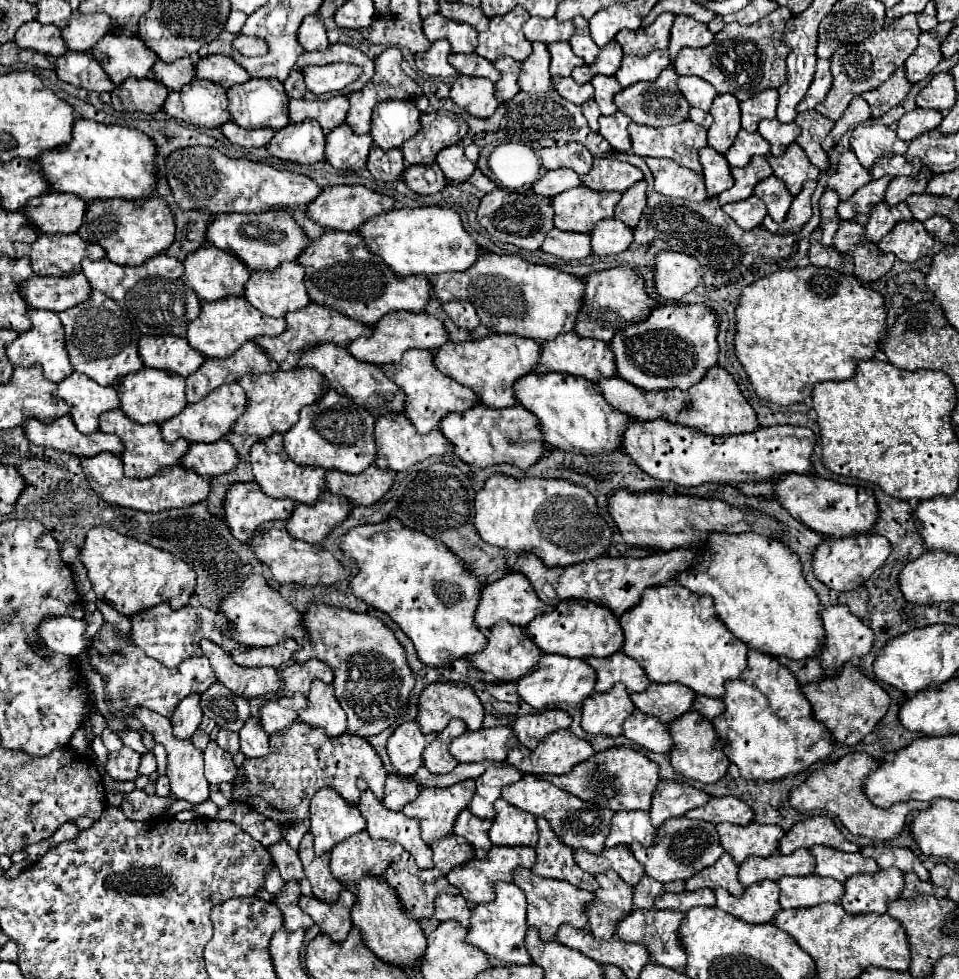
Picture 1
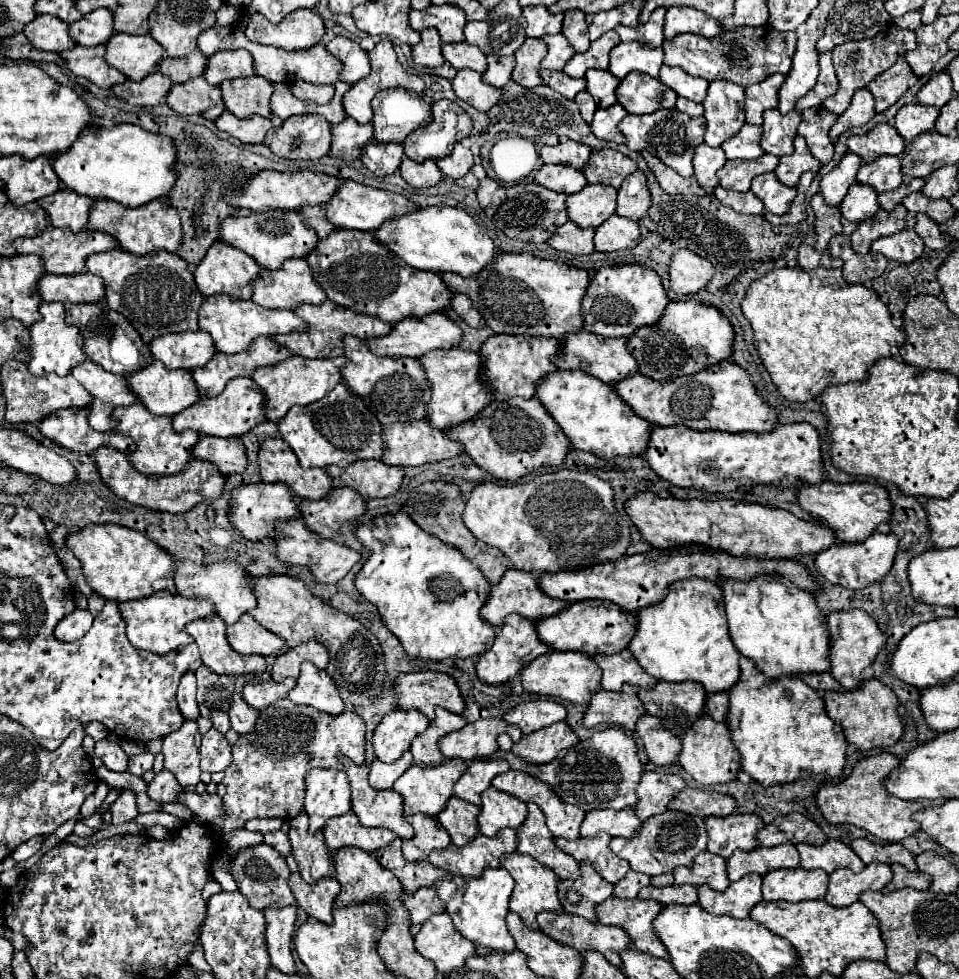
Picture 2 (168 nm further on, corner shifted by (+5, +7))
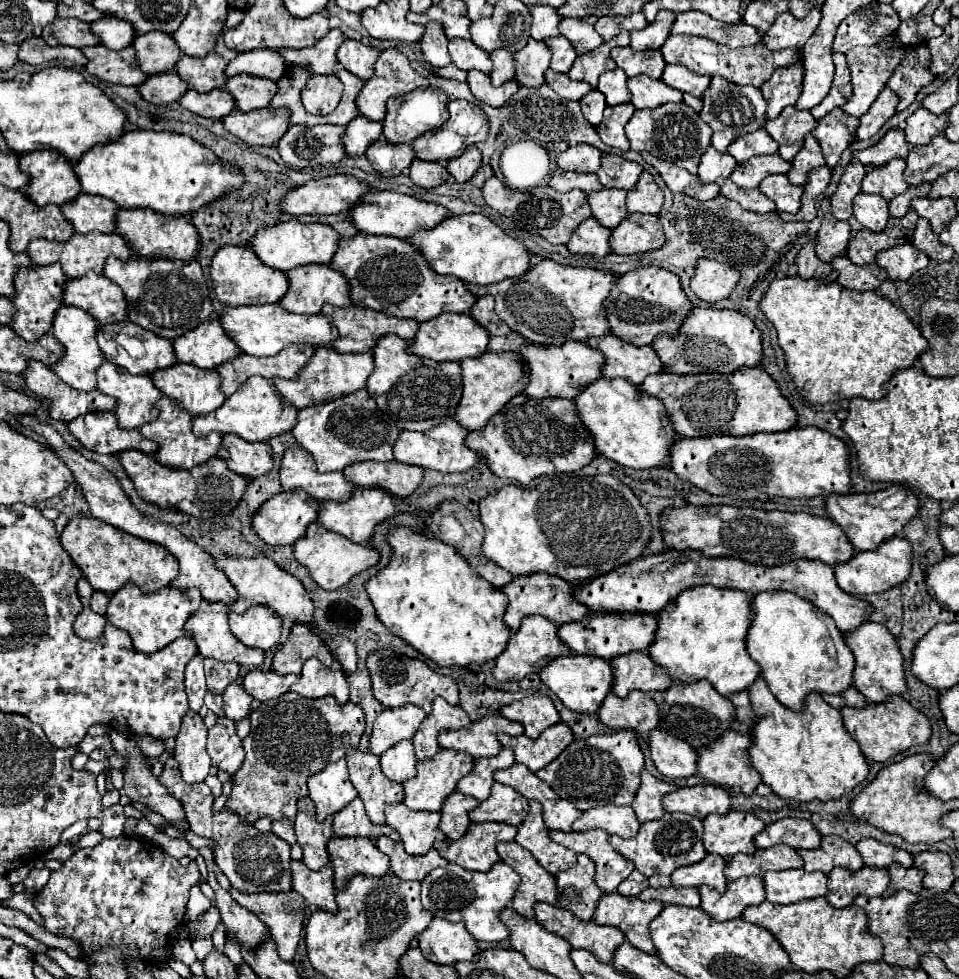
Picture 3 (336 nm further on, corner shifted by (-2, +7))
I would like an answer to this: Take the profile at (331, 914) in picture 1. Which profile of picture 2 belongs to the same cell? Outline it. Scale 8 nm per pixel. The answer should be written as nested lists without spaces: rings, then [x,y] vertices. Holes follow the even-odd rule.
[[[291,874],[289,888],[293,890],[299,908],[303,908],[307,916],[325,924],[333,922],[333,902],[341,892],[341,886],[335,878],[329,876],[317,884],[307,884],[301,874]]]

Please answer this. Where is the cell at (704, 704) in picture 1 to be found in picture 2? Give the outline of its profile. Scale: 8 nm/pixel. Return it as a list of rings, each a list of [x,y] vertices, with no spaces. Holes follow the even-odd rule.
[[[717,692],[717,694],[707,694],[707,702],[705,702],[705,710],[709,716],[713,716],[715,720],[725,720],[725,712],[729,706],[729,698],[727,692]]]

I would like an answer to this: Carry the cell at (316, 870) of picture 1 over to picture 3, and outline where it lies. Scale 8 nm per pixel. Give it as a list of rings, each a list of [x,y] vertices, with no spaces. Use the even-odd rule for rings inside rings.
[[[306,796],[306,798],[298,800],[298,814],[296,814],[294,824],[296,824],[298,844],[304,852],[302,862],[310,870],[320,870],[322,866],[326,866],[330,862],[326,844],[334,836],[332,816],[328,816],[324,822],[318,822],[316,812],[314,812],[314,802]]]

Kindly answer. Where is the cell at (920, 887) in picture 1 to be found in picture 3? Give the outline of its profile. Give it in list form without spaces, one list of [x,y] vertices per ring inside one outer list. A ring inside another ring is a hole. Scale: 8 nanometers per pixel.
[[[888,866],[888,872],[890,872],[890,884],[884,892],[884,896],[890,896],[892,892],[898,892],[898,890],[910,890],[910,892],[920,892],[922,890],[922,878],[924,878],[924,872],[920,868],[902,868],[902,866]]]

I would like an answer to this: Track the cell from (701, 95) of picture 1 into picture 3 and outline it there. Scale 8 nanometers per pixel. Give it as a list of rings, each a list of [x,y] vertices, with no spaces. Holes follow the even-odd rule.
[[[666,64],[662,80],[668,86],[672,86],[672,88],[676,88],[680,92],[694,94],[696,98],[700,98],[704,94],[704,90],[708,88],[708,84],[710,84],[710,76],[694,74],[686,66],[672,66],[672,64]]]

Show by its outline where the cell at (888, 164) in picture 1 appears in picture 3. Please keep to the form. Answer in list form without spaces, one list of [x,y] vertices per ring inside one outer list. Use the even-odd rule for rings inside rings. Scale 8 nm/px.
[[[898,158],[888,162],[886,166],[872,168],[862,180],[862,192],[880,194],[882,198],[892,200],[894,196],[902,194],[908,188],[904,180],[904,168],[906,168],[906,162]]]

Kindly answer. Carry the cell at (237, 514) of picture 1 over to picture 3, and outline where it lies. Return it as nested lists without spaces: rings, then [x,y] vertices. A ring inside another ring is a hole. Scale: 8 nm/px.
[[[302,490],[280,492],[276,494],[276,498],[270,498],[268,502],[264,502],[264,506],[260,506],[252,526],[258,538],[264,540],[266,544],[278,544],[278,546],[294,544],[300,536],[304,536],[308,524],[318,520],[318,512],[320,512],[320,502],[316,498],[306,496]]]

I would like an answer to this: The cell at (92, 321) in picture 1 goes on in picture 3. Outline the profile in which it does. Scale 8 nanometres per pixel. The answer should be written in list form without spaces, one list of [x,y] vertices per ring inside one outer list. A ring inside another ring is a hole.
[[[138,326],[136,338],[140,338],[144,348],[146,348],[146,356],[142,360],[134,360],[128,352],[116,352],[116,348],[118,348],[116,342],[112,342],[112,346],[108,346],[106,358],[110,362],[114,362],[116,366],[128,370],[130,374],[152,374],[156,370],[170,368],[178,362],[170,340],[160,338],[160,336],[156,336],[150,330],[144,330],[140,326]]]

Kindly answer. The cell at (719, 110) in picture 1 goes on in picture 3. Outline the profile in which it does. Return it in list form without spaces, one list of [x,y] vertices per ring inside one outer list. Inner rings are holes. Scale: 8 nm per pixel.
[[[714,76],[708,90],[704,92],[702,96],[702,102],[704,102],[704,108],[700,112],[700,118],[714,130],[712,134],[712,146],[718,150],[718,152],[726,152],[728,146],[748,134],[748,132],[754,132],[754,130],[760,130],[764,128],[764,122],[766,122],[766,104],[764,104],[764,98],[762,98],[762,90],[760,88],[752,88],[752,86],[742,86],[742,84],[734,84],[734,82],[728,82],[720,76]]]

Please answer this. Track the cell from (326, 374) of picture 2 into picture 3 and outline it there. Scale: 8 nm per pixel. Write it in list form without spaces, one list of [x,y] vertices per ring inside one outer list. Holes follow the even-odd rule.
[[[316,348],[312,362],[304,368],[304,374],[296,380],[282,380],[274,378],[278,392],[286,398],[286,402],[294,404],[296,408],[306,408],[320,402],[330,402],[348,394],[354,394],[366,388],[366,380],[374,370],[374,356],[372,352],[358,352],[358,354],[340,354],[334,348]]]

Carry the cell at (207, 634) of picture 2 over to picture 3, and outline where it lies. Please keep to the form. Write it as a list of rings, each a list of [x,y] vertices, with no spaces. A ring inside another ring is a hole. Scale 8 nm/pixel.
[[[204,602],[200,608],[188,618],[186,630],[192,632],[192,638],[198,646],[198,652],[204,658],[216,658],[220,662],[236,662],[236,664],[248,664],[248,666],[260,666],[264,662],[264,650],[260,648],[248,648],[244,646],[228,628],[228,608],[220,602]]]

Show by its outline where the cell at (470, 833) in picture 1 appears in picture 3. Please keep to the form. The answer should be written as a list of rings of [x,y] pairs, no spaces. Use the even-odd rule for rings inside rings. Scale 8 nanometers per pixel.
[[[454,792],[446,798],[446,802],[442,804],[442,820],[438,824],[438,828],[452,840],[458,840],[466,828],[470,826],[470,820],[468,820],[468,810],[476,808],[478,806],[478,800],[472,798],[472,796],[466,796],[462,792]]]

